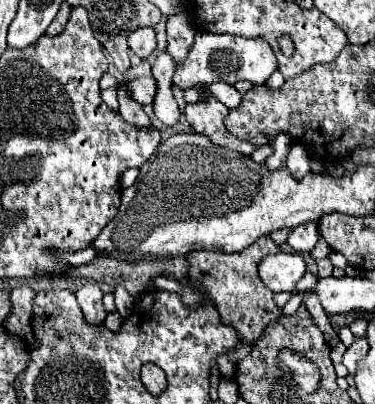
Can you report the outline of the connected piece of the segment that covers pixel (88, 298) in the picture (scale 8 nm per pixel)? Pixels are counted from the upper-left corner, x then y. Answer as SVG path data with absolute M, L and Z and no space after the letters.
M85 283L81 289L75 291L75 297L77 297L77 303L85 315L85 319L93 325L99 325L103 323L105 319L105 307L103 307L103 291L99 289L97 283Z

